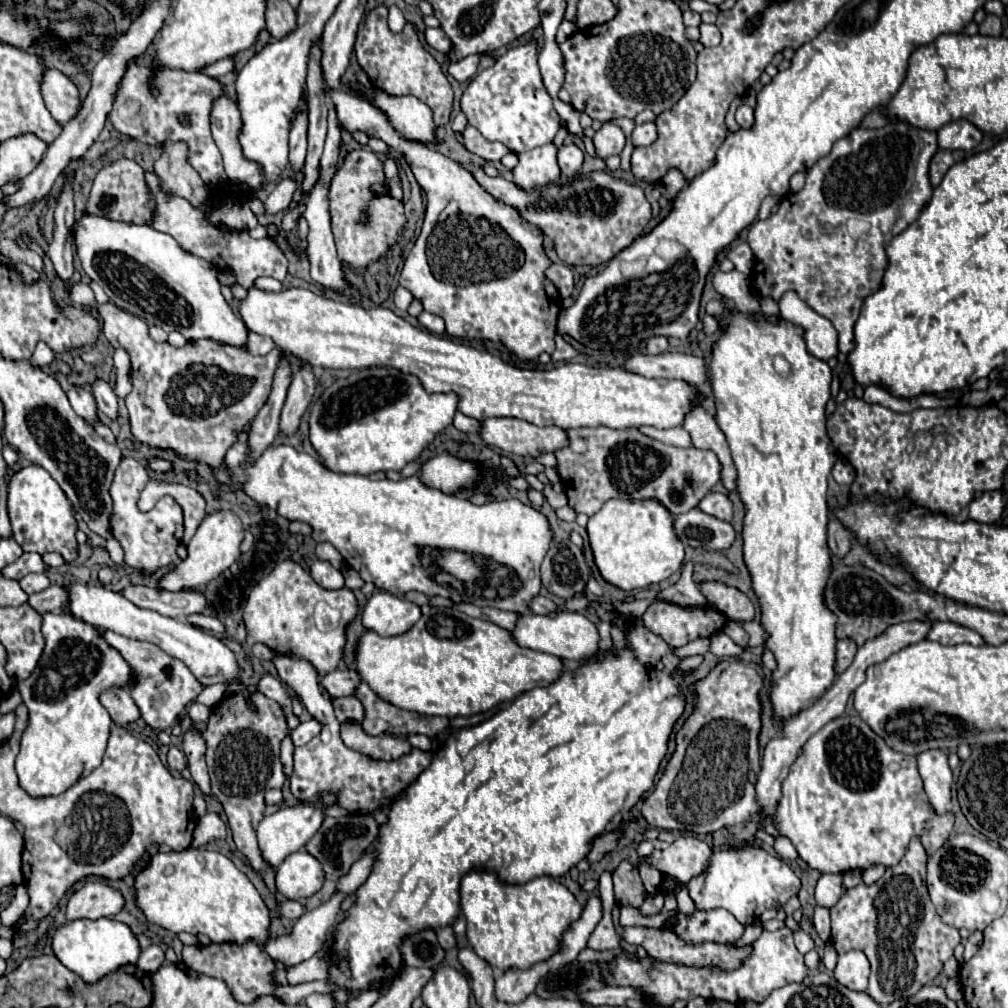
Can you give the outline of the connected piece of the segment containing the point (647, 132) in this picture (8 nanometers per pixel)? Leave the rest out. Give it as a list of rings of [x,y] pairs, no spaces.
[[[646,122],[646,124],[640,124],[634,128],[630,140],[634,146],[650,146],[654,140],[656,140],[656,124],[654,122]]]

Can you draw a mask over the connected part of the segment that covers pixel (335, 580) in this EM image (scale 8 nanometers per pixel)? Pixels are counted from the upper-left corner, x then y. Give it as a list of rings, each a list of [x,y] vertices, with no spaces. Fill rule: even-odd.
[[[314,560],[314,564],[310,566],[310,574],[320,586],[328,590],[338,590],[344,586],[344,576],[340,574],[340,570],[336,570],[326,560]]]

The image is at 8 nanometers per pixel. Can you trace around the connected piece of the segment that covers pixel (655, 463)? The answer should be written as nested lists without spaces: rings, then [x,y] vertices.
[[[570,428],[568,446],[556,450],[556,470],[562,478],[568,504],[576,512],[596,514],[608,500],[620,498],[628,502],[656,500],[672,516],[684,514],[720,480],[720,462],[714,452],[698,448],[676,448],[644,436],[638,428],[614,430],[600,428]]]

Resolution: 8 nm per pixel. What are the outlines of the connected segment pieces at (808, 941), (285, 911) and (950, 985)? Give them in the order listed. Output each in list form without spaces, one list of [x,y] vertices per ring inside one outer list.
[[[802,928],[794,932],[794,942],[796,942],[796,948],[798,948],[802,954],[806,954],[806,952],[810,952],[810,950],[814,948],[812,936],[810,936],[808,932],[804,932]]]
[[[282,898],[282,904],[280,904],[280,912],[284,918],[296,922],[300,916],[306,914],[306,906],[302,902],[296,902],[296,900],[284,900]]]
[[[949,979],[945,986],[945,992],[947,997],[955,1002],[963,998],[961,984],[958,979]]]

